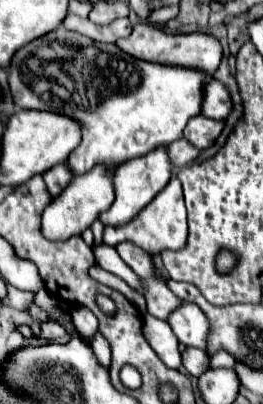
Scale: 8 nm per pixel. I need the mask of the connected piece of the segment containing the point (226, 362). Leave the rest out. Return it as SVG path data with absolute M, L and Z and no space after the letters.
M219 350L217 356L211 358L211 368L213 368L213 370L217 370L217 368L233 368L233 364L235 364L233 356L225 354L223 350Z

